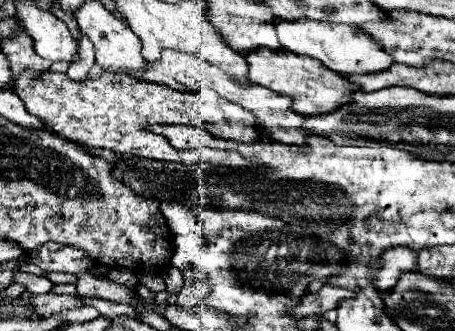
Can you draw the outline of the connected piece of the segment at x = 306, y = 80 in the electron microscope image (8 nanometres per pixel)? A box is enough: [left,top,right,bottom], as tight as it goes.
[245,48,359,114]

